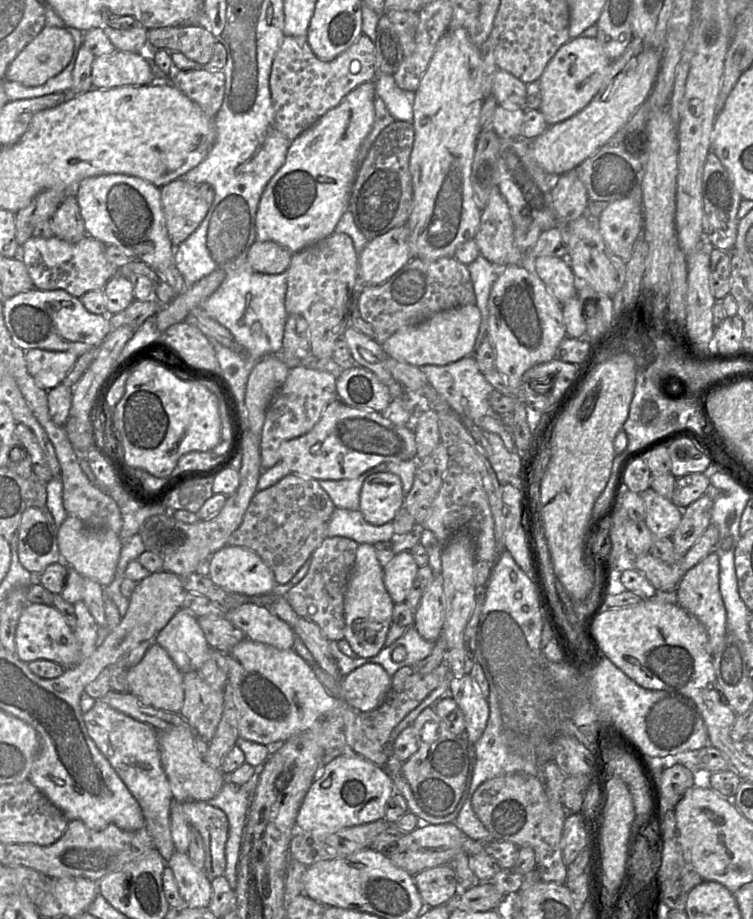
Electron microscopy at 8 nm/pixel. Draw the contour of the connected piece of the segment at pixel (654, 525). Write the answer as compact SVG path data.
M651 487L640 493L645 505L645 523L655 538L671 537L679 526L683 510Z

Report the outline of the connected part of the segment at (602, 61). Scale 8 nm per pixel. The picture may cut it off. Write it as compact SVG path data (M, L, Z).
M580 36L562 45L548 62L538 80L541 93L539 111L548 126L571 118L588 105L602 87L611 63L595 37Z

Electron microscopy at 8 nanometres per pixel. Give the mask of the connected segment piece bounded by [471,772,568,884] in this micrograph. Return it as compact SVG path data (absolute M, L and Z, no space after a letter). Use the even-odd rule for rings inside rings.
M523 772L498 776L483 782L474 792L472 808L493 841L531 847L535 853L537 878L565 884L568 867L561 852L561 839L568 812L561 804L551 804L540 780Z

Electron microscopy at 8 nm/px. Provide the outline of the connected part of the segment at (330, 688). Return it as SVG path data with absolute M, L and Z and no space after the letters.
M316 662L312 668L329 694L357 712L379 707L391 688L392 677L380 664L365 664L341 679L334 679Z

